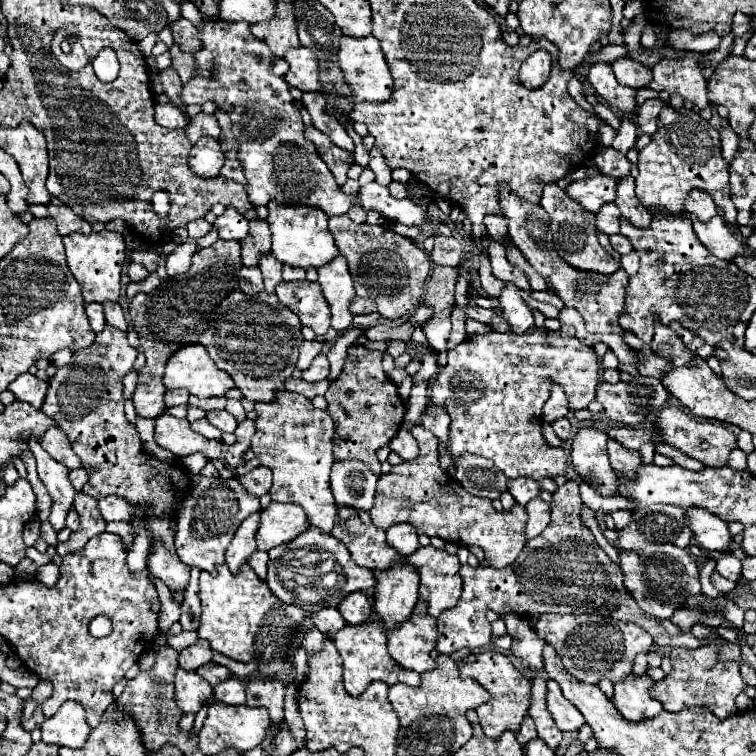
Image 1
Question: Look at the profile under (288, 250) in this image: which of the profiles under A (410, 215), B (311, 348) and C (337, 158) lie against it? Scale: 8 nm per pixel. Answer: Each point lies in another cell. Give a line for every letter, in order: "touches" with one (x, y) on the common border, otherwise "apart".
A: touches (299, 204)
B: apart
C: apart

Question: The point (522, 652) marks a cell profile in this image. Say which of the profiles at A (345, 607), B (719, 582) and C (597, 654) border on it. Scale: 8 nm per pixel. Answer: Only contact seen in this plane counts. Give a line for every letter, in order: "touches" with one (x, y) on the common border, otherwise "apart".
A: apart
B: apart
C: touches (538, 634)

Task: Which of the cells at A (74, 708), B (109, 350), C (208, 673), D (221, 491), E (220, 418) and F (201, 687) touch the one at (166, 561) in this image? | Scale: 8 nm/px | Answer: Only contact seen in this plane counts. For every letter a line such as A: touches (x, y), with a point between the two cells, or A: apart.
A: apart
B: touches (149, 534)
C: apart
D: touches (177, 553)
E: apart
F: apart

